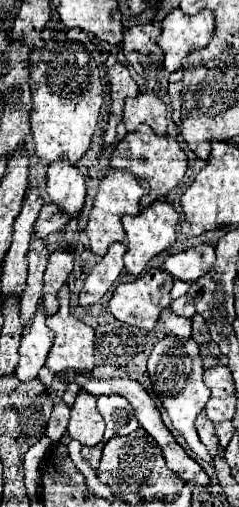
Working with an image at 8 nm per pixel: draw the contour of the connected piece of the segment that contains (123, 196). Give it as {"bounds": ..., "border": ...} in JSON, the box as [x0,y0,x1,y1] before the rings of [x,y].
{"bounds":[87,171,149,255],"border":[[[111,171],[105,175],[105,179],[99,183],[99,191],[95,195],[93,209],[89,213],[89,223],[87,223],[87,237],[91,241],[91,251],[95,255],[105,255],[107,247],[115,241],[125,239],[125,231],[121,225],[123,215],[137,215],[139,213],[139,199],[149,191],[149,185],[143,185],[133,173],[121,173],[121,171]]]}

